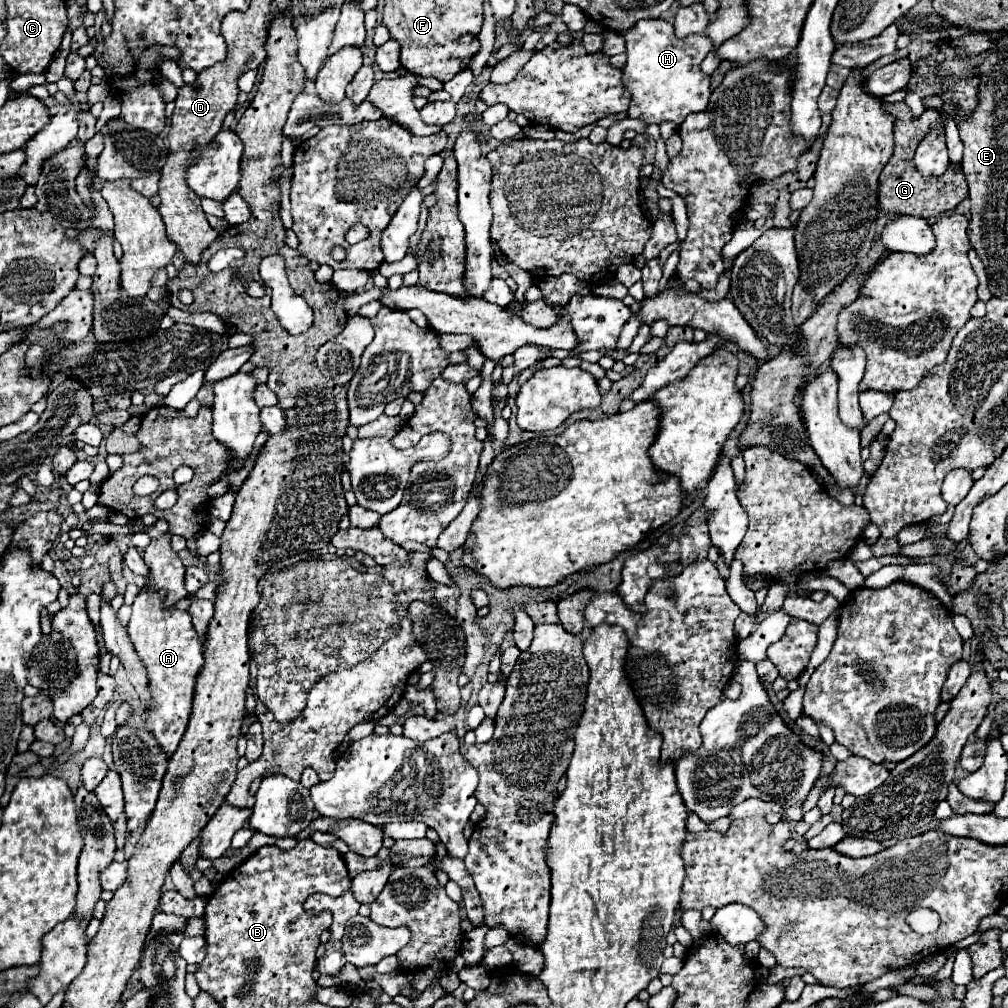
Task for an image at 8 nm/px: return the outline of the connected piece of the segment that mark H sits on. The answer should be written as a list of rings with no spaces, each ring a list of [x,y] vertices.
[[[650,19],[650,21],[638,21],[634,29],[628,29],[624,35],[626,41],[626,65],[622,67],[622,81],[628,93],[632,95],[628,117],[642,119],[644,123],[662,123],[662,121],[672,121],[680,125],[686,115],[704,111],[710,99],[710,77],[700,71],[700,63],[704,57],[714,49],[712,41],[706,35],[690,35],[684,39],[678,39],[674,35],[672,23],[664,19]]]

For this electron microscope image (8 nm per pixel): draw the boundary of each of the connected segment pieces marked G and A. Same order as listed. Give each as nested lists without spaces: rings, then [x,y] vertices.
[[[904,101],[884,103],[882,109],[896,119],[894,121],[896,147],[878,179],[880,209],[886,213],[906,213],[906,215],[916,215],[916,217],[924,217],[924,219],[936,219],[936,217],[944,215],[946,211],[952,211],[962,199],[968,197],[968,185],[966,185],[962,169],[948,165],[946,173],[938,175],[938,177],[924,177],[914,169],[914,149],[918,147],[918,141],[922,137],[926,137],[926,133],[934,125],[940,125],[940,121],[942,121],[940,111],[924,109],[924,113],[920,117],[914,117],[912,109]]]
[[[142,589],[134,599],[132,617],[126,629],[134,651],[148,673],[148,689],[152,699],[142,715],[144,727],[156,737],[158,745],[162,745],[162,753],[170,757],[176,751],[190,717],[194,681],[204,665],[202,643],[198,633],[194,633],[190,615],[186,611],[178,611],[176,607],[162,609],[162,597],[148,589]]]

